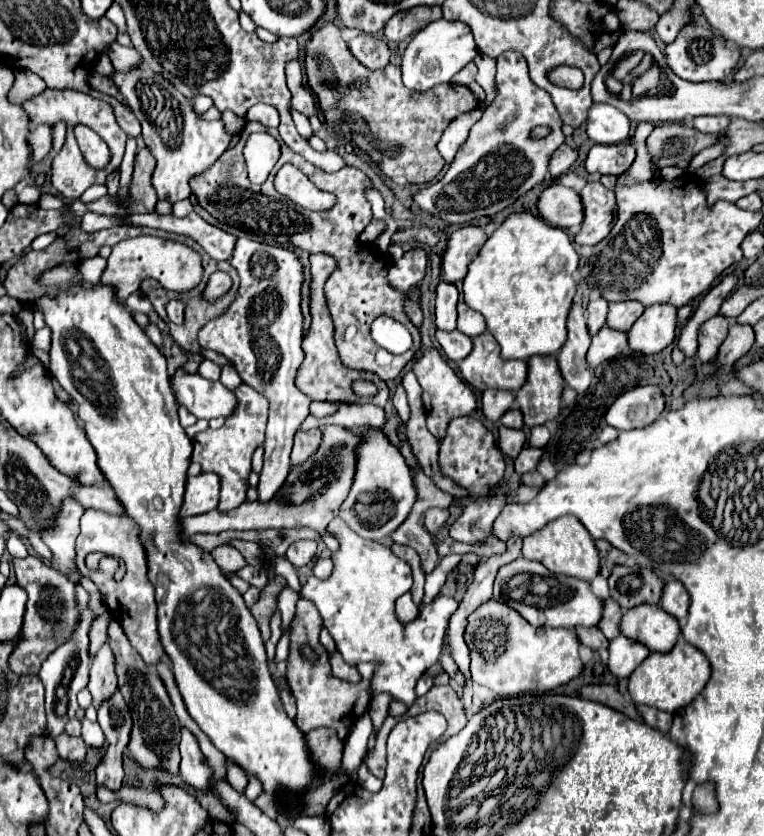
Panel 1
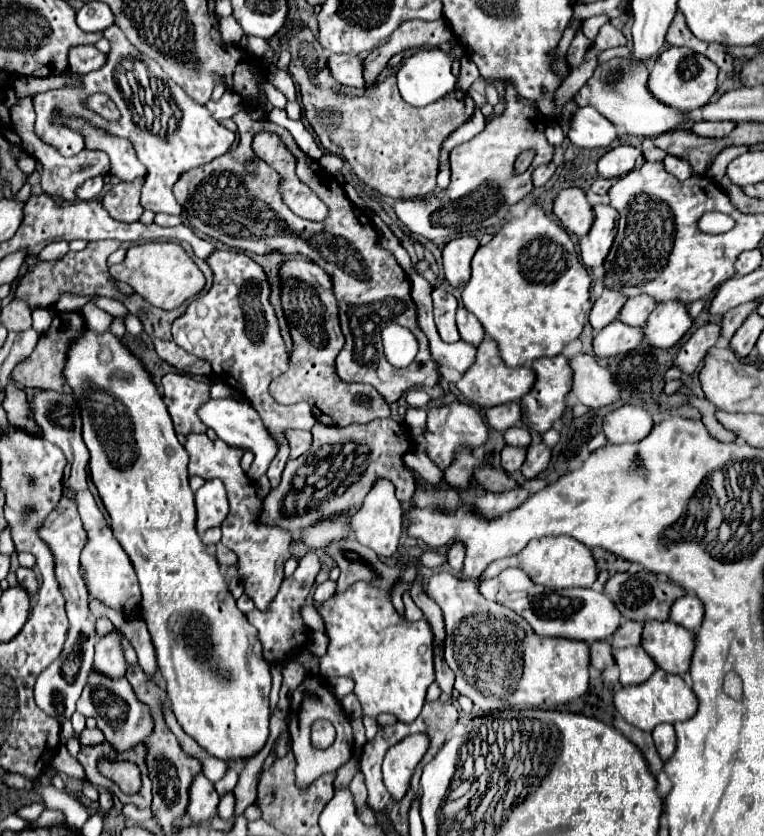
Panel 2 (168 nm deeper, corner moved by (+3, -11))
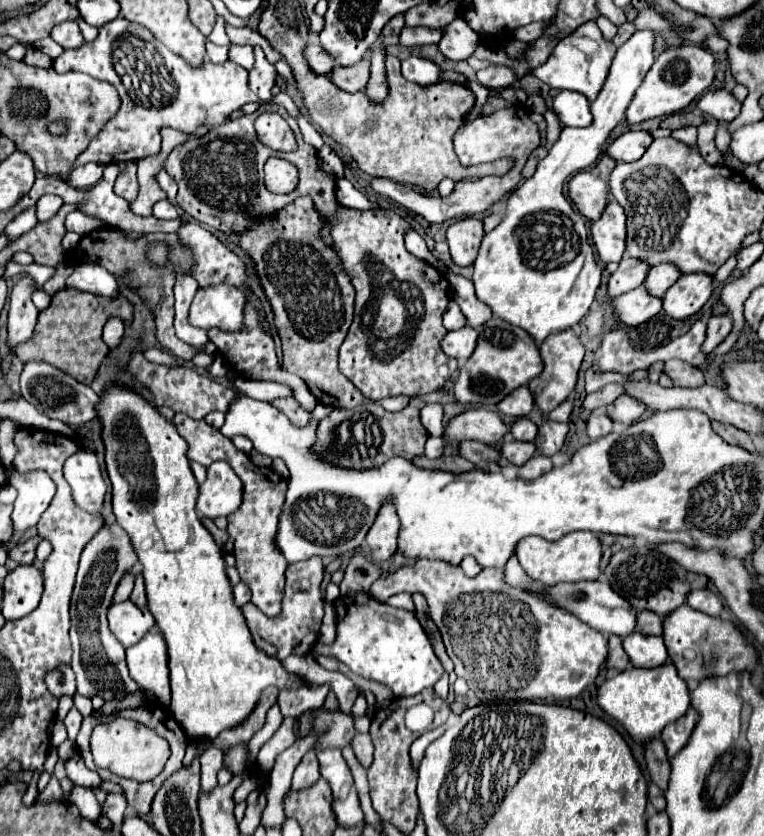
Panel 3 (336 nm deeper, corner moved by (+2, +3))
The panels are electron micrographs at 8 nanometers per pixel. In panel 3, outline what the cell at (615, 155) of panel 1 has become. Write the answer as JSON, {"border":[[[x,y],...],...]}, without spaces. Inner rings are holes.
{"border":[[[626,131],[618,139],[614,139],[606,153],[616,161],[636,161],[644,155],[644,151],[650,147],[652,135],[648,131]]]}

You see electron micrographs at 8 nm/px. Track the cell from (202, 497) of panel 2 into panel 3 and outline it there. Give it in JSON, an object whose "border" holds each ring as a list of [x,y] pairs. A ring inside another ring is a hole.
{"border":[[[216,461],[208,467],[208,477],[200,485],[198,513],[208,519],[226,517],[242,503],[242,483],[228,463]]]}

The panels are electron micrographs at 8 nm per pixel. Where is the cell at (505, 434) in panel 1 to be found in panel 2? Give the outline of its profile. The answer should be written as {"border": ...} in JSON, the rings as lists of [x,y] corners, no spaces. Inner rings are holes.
{"border":[[[505,445],[503,451],[501,451],[501,467],[507,471],[507,473],[513,473],[513,471],[519,471],[523,461],[525,461],[525,455],[527,455],[527,449],[519,449],[519,447],[509,447]]]}

